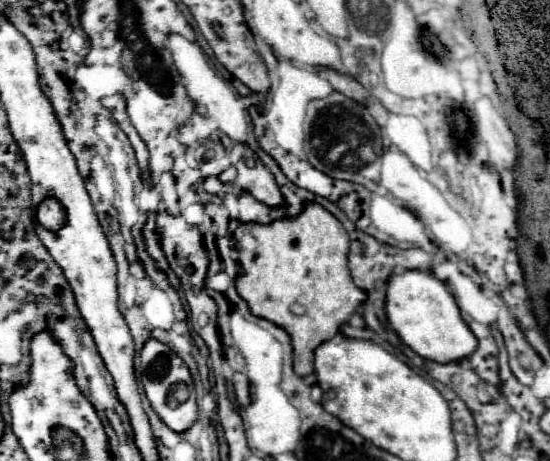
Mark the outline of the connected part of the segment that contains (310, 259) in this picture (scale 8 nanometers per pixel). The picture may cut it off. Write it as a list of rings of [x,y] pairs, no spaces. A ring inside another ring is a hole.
[[[309,203],[305,205],[303,213],[295,219],[285,219],[271,223],[269,227],[257,223],[241,223],[235,231],[235,249],[241,273],[235,281],[239,295],[249,303],[253,315],[269,319],[289,331],[293,349],[295,349],[295,373],[297,375],[311,375],[313,373],[313,351],[323,343],[339,335],[343,323],[349,323],[351,315],[361,309],[367,301],[367,293],[359,289],[347,267],[347,253],[349,253],[349,235],[345,227],[321,205]],[[293,305],[301,305],[303,313],[293,313]]]

